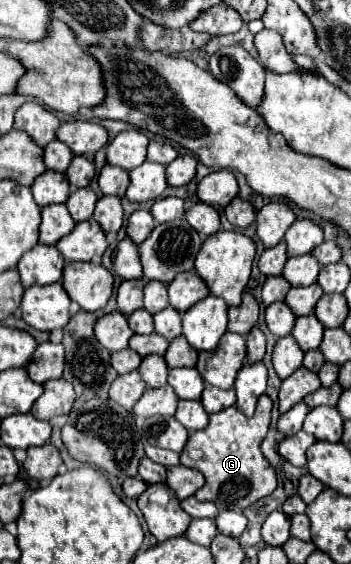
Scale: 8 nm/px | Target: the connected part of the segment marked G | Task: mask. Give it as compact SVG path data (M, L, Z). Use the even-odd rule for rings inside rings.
M260 395L254 417L246 417L238 407L228 407L210 415L206 429L190 435L184 451L180 453L180 463L202 471L206 477L204 487L196 491L198 501L212 501L218 509L246 509L276 489L276 469L260 451L260 443L268 433L270 411L270 397ZM194 451L198 451L198 459L192 455Z

